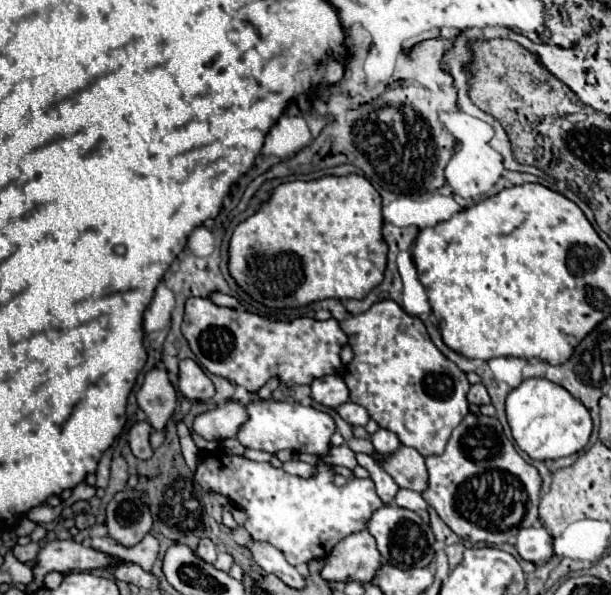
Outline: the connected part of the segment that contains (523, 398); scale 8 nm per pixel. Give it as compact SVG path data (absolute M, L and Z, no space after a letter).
M529 378L513 388L505 400L505 414L515 444L533 460L557 460L583 450L593 428L585 406L565 388L545 378Z

